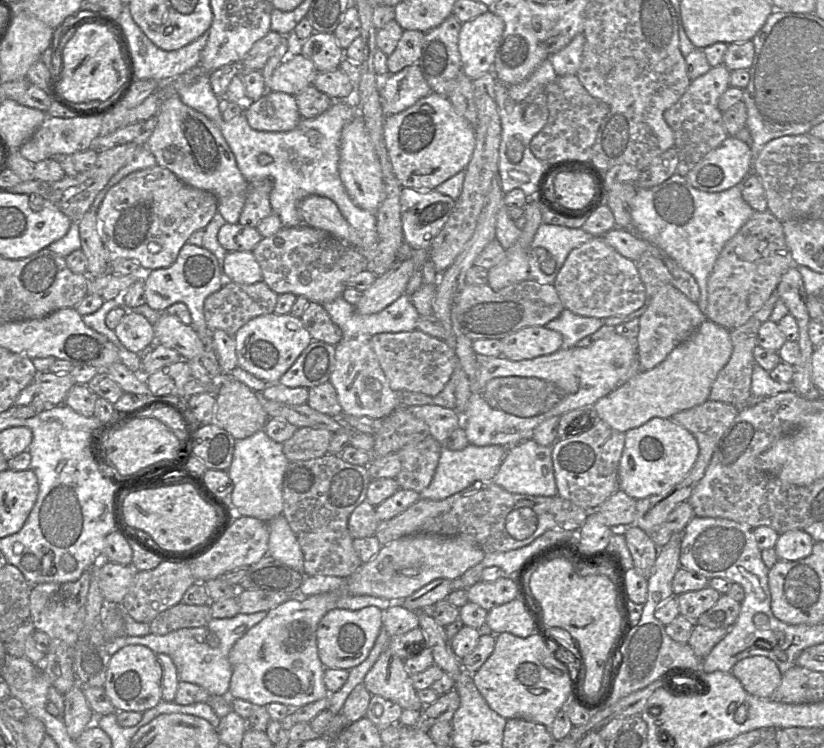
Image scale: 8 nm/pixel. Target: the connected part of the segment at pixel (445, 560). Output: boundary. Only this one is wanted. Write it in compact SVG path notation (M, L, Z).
M416 534L401 537L383 545L378 554L363 563L347 577L346 592L354 596L370 595L402 602L408 596L429 584L445 578L460 578L469 568L481 563L485 552L471 535L450 537L439 534Z

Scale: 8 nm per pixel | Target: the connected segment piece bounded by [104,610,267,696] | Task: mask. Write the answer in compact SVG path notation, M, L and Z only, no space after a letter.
M123 610L125 635L113 640L107 640L104 648L110 656L127 645L144 645L155 654L164 653L174 662L180 681L194 683L211 695L228 695L232 666L229 662L229 653L235 642L250 628L267 616L266 611L252 614L238 613L231 618L211 618L201 627L182 628L165 635L150 633L149 624L136 622Z

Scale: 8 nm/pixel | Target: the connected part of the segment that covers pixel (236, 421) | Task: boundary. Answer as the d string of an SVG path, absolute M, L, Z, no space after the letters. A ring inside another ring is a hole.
M221 372L212 423L225 429L235 440L240 440L262 430L269 418L272 417L263 409L256 392L231 373Z

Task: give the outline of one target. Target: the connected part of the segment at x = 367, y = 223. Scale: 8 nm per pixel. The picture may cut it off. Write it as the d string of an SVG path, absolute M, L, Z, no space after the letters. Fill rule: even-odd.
M209 74L201 76L196 82L180 89L179 97L185 105L204 114L219 128L234 154L238 169L248 182L264 178L273 181L270 203L273 213L279 216L283 227L304 224L298 211L298 205L304 198L311 195L327 197L336 203L344 218L356 230L359 236L359 247L355 248L364 254L368 263L372 260L378 245L376 213L364 210L352 201L339 173L342 129L360 115L359 107L355 102L334 101L323 114L311 119L302 118L292 131L266 132L252 129L244 113L230 121L222 118L218 108L220 98L212 90ZM262 153L270 155L273 161L267 165L261 165L258 157Z

